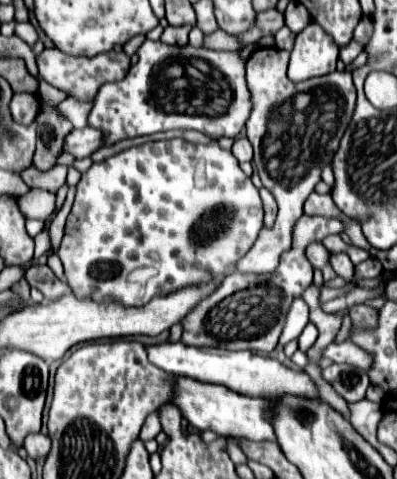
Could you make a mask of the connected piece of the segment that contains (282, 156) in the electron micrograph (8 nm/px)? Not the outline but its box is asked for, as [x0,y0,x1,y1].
[236,47,356,275]

